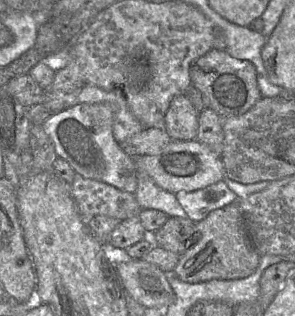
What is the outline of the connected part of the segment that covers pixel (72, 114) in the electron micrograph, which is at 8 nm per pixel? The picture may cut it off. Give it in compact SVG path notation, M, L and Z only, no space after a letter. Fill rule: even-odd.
M77 103L49 116L42 126L57 157L67 161L75 174L109 184L124 192L135 193L135 158L131 158L115 140L113 119L112 108L106 103Z

